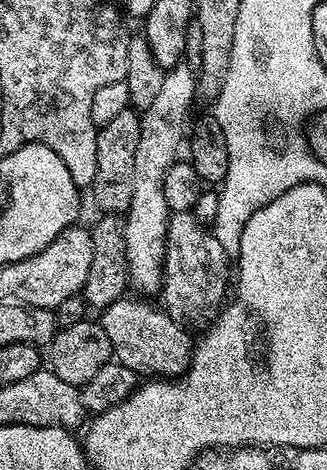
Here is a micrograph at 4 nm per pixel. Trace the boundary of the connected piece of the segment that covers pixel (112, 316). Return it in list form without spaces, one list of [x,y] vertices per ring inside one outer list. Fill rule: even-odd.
[[[122,297],[100,312],[101,328],[111,341],[113,359],[127,365],[127,369],[144,373],[149,377],[180,377],[185,374],[195,347],[189,343],[190,332],[182,324],[175,322],[168,311],[160,306],[152,307],[152,302],[140,298]]]

